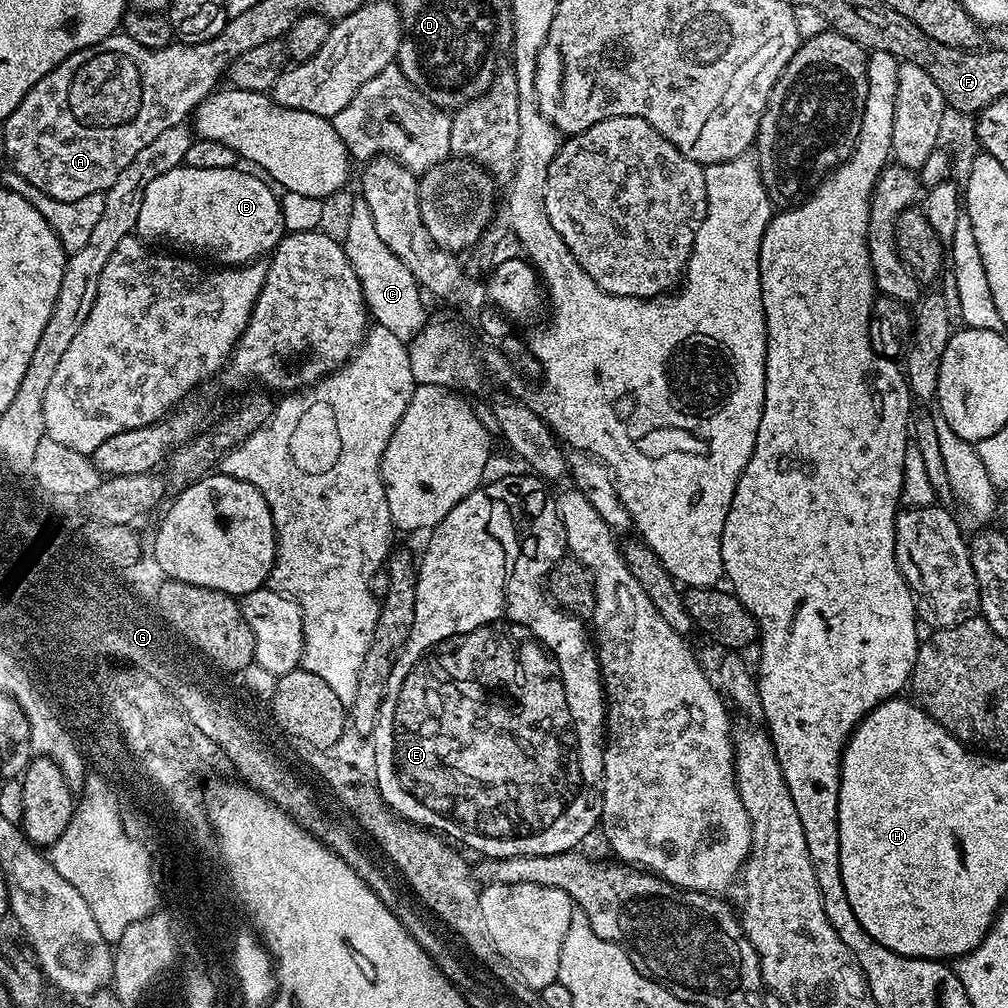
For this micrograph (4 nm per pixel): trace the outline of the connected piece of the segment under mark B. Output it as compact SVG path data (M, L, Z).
M181 166L154 178L154 182L146 186L135 235L145 242L161 240L164 244L173 244L176 247L173 249L183 250L197 257L209 256L210 259L216 260L212 262L220 266L243 266L263 257L260 256L263 252L271 253L286 232L281 201L277 193L272 193L273 185L267 179L240 171L239 167L226 170L202 170Z

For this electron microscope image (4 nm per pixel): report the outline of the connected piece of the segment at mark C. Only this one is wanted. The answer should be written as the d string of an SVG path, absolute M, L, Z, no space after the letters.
M359 192L353 196L346 238L343 237L342 240L344 253L358 275L364 303L373 321L379 327L389 330L390 334L394 334L400 341L408 343L428 323L426 308L422 302L422 290L410 268L379 237L374 225L374 216L370 213L370 206L367 205L364 196Z

